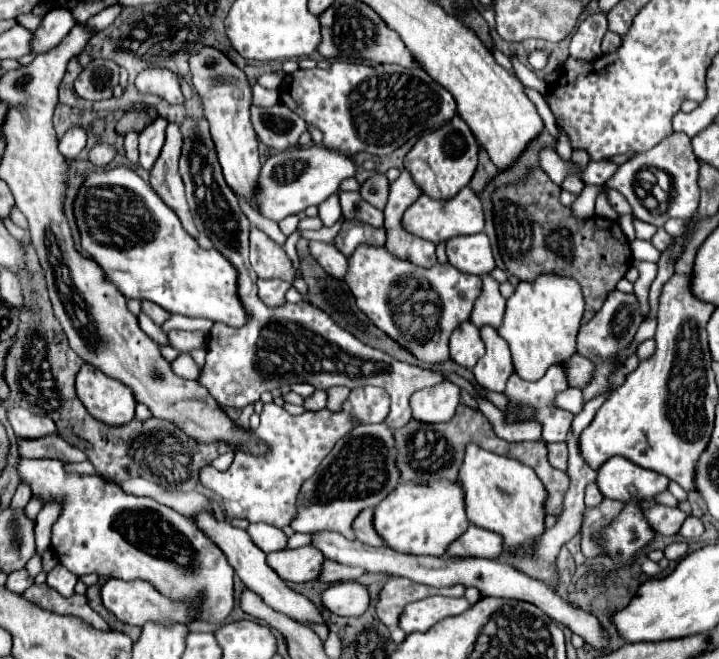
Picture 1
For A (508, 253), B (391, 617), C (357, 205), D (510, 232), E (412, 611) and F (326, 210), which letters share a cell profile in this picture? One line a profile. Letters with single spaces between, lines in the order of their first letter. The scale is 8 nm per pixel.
A D
B
C
E
F

